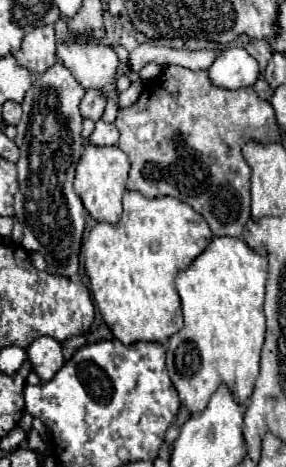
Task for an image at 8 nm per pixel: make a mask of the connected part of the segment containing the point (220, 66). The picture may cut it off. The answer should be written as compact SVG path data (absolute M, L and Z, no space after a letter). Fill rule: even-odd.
M240 46L222 50L212 66L208 68L208 78L214 86L226 90L238 90L252 86L258 78L258 62Z

